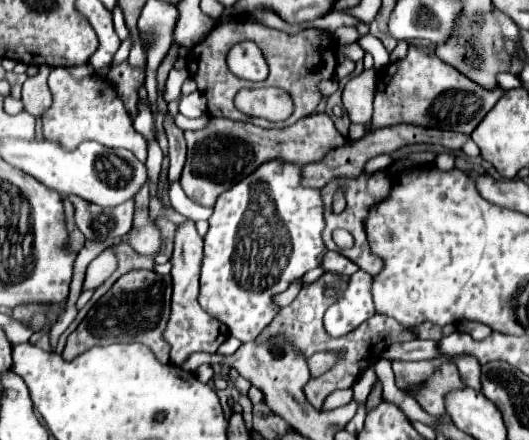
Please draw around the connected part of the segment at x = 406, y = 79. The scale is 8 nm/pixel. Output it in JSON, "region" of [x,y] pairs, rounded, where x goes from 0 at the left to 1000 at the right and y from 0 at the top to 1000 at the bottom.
{"region":[[[773,111],[769,134],[735,143],[713,170],[709,257],[701,289],[784,280],[887,307],[955,211],[955,202],[943,193],[932,202],[917,202],[860,161],[860,152],[837,143],[830,130],[803,130],[784,111]]]}

